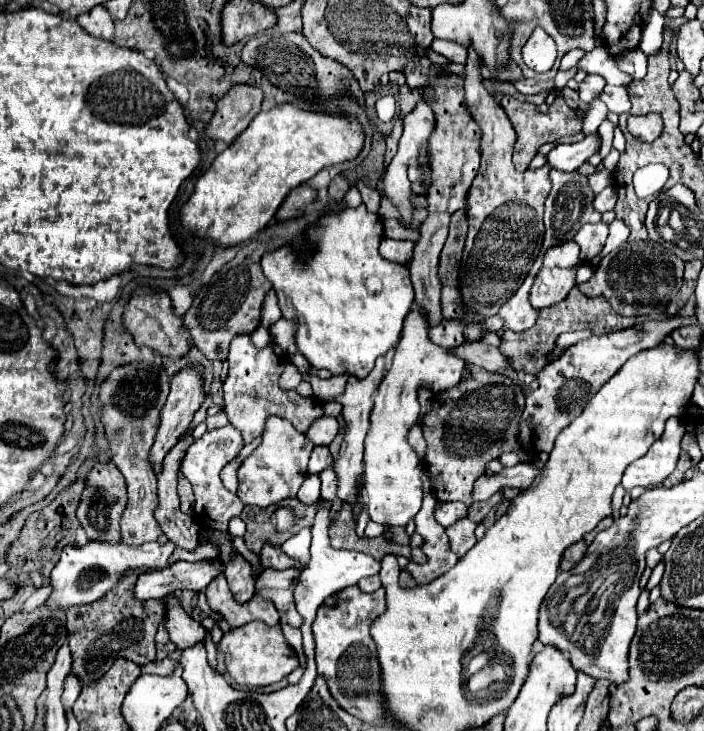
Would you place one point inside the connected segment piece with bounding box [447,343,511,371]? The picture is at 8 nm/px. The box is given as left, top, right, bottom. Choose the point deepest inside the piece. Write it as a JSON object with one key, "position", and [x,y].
{"position":[479,354]}

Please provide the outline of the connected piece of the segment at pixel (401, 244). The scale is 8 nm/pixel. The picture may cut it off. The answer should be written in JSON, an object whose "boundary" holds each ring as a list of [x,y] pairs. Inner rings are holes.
{"boundary":[[[383,239],[379,247],[381,257],[393,263],[409,263],[413,257],[413,241],[395,241],[395,239]]]}

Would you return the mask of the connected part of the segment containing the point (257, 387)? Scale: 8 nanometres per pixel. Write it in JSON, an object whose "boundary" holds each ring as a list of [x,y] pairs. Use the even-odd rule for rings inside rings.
{"boundary":[[[239,335],[231,341],[229,347],[229,377],[223,383],[223,397],[225,397],[225,413],[229,417],[229,423],[241,433],[243,443],[251,443],[255,437],[261,435],[265,417],[279,415],[285,417],[297,427],[301,433],[307,431],[307,427],[323,415],[321,401],[315,397],[301,397],[297,391],[283,391],[279,387],[279,377],[285,367],[285,355],[277,347],[265,347],[257,349],[251,343],[249,335]]]}

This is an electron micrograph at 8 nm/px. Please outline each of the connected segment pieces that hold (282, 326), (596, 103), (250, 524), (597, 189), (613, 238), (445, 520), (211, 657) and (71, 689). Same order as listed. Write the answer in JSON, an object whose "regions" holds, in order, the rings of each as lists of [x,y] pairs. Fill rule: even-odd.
{"regions":[[[[279,319],[275,325],[269,327],[269,333],[273,337],[273,343],[279,345],[281,349],[285,349],[287,359],[291,359],[297,353],[297,347],[293,343],[293,335],[295,335],[295,323],[287,321],[287,319]]],[[[593,99],[591,101],[591,109],[587,111],[585,121],[583,121],[583,135],[597,133],[597,127],[603,123],[605,115],[607,115],[607,107],[599,99]]],[[[245,507],[241,513],[241,519],[247,523],[247,533],[243,537],[245,545],[253,553],[259,553],[265,541],[269,541],[271,545],[281,545],[289,537],[287,533],[277,533],[273,525],[269,525],[269,509]]],[[[601,169],[599,173],[593,173],[589,181],[593,183],[593,193],[597,195],[597,193],[601,193],[607,185],[611,185],[611,173],[609,173],[607,169]]],[[[615,219],[615,221],[609,225],[609,239],[607,239],[607,243],[605,243],[605,247],[603,247],[603,251],[599,253],[597,259],[605,257],[607,253],[611,253],[611,251],[617,249],[619,245],[623,245],[623,243],[627,241],[627,237],[629,237],[629,227],[627,227],[623,221],[617,221],[617,219]]],[[[437,501],[435,505],[435,521],[443,527],[449,527],[451,523],[455,523],[465,515],[467,515],[467,505],[461,501],[449,501],[449,503]]],[[[206,630],[204,645],[207,651],[208,662],[211,665],[211,667],[215,669],[217,667],[217,658],[216,658],[217,652],[216,647],[212,642],[211,633],[209,630]]],[[[71,671],[71,673],[65,677],[63,695],[61,695],[61,701],[63,701],[65,713],[71,713],[71,707],[73,707],[73,703],[77,701],[79,693],[81,693],[81,681],[79,681],[79,677]]]]}

